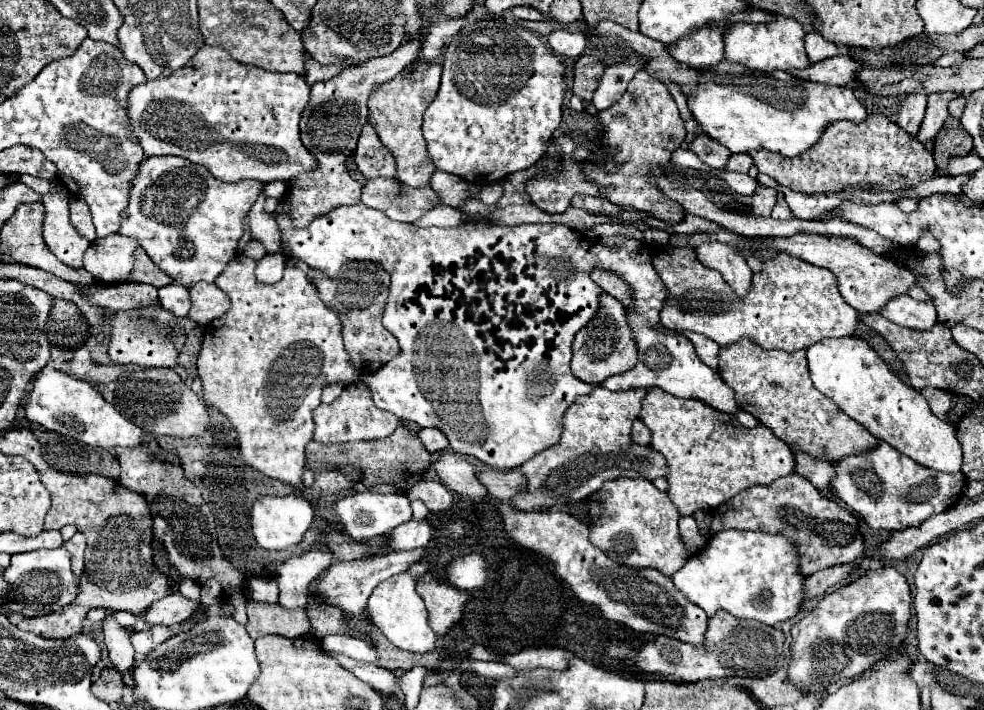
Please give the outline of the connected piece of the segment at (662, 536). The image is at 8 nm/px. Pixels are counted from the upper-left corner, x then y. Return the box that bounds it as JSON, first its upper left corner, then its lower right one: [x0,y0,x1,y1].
[589,479,691,577]

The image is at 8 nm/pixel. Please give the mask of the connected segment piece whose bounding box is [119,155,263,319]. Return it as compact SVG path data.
M175 155L145 157L139 163L137 175L131 179L129 185L129 203L123 211L125 217L121 217L119 233L133 237L147 251L149 259L173 279L171 285L159 289L159 297L163 307L175 313L179 319L183 319L191 309L189 287L199 281L209 281L209 283L215 281L215 277L221 273L225 263L237 255L237 245L239 239L243 237L243 217L257 201L261 187L263 185L259 181L249 181L249 179L237 183L219 181L205 167Z

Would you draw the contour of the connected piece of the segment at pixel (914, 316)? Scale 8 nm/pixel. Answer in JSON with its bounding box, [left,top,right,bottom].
[881,295,937,331]

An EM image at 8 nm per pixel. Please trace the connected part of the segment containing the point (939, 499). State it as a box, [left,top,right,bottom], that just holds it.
[831,443,965,531]

